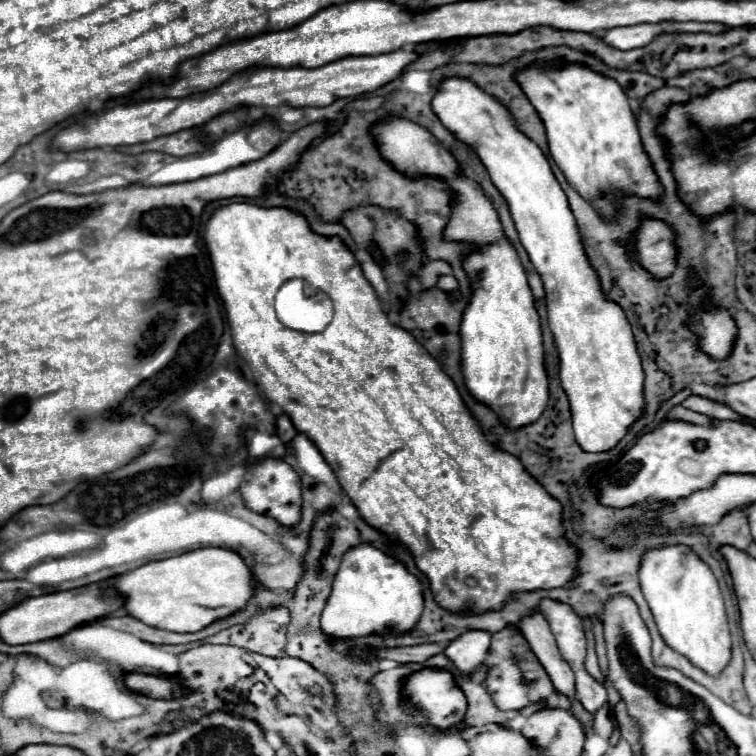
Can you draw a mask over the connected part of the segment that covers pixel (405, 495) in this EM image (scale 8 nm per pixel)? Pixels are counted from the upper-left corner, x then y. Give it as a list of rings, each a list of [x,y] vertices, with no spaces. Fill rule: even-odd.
[[[229,203],[227,207],[219,207],[213,213],[213,217],[209,219],[209,223],[205,227],[205,243],[207,243],[209,255],[211,255],[211,263],[213,263],[217,291],[219,291],[225,311],[227,311],[227,319],[231,325],[231,335],[235,341],[237,355],[251,369],[255,383],[261,387],[263,395],[269,401],[277,403],[283,409],[283,413],[287,413],[291,417],[297,431],[305,433],[319,447],[319,451],[323,453],[327,463],[333,467],[345,495],[357,507],[359,515],[367,521],[367,525],[371,525],[373,529],[379,529],[379,533],[385,533],[393,545],[401,543],[409,549],[415,565],[429,579],[433,599],[437,601],[437,605],[441,609],[461,615],[463,601],[467,597],[473,599],[475,605],[479,605],[481,613],[503,609],[503,605],[507,603],[507,597],[511,597],[515,593],[563,587],[563,585],[567,585],[567,581],[571,581],[571,577],[575,577],[575,573],[579,573],[581,551],[573,543],[569,543],[565,537],[561,503],[555,501],[555,497],[551,497],[547,493],[547,489],[543,489],[543,485],[539,485],[539,481],[535,481],[527,473],[527,469],[523,469],[523,463],[517,457],[511,457],[511,453],[503,453],[501,449],[495,449],[495,445],[491,445],[487,441],[487,437],[483,437],[483,429],[477,423],[477,419],[471,415],[467,405],[463,403],[463,399],[457,391],[457,385],[441,369],[441,365],[423,349],[423,345],[419,345],[415,341],[415,337],[409,331],[393,325],[387,319],[387,313],[383,311],[383,305],[381,305],[377,293],[373,291],[371,283],[365,279],[363,271],[359,267],[355,267],[353,253],[347,251],[347,247],[337,237],[325,239],[325,237],[311,233],[307,227],[307,221],[301,215],[291,213],[287,209],[263,209],[263,207],[249,205],[249,203]],[[289,279],[303,279],[309,291],[321,291],[333,301],[335,317],[323,333],[307,335],[307,333],[299,333],[299,331],[289,331],[275,317],[275,309],[273,309],[275,293],[279,291],[279,283],[285,283]],[[467,577],[473,577],[477,581],[477,585],[469,587],[465,583]]]

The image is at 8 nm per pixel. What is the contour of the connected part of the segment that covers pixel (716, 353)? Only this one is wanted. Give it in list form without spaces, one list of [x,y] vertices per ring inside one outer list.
[[[711,309],[699,311],[695,317],[689,319],[689,325],[701,337],[701,349],[715,359],[723,359],[729,355],[737,327],[731,319],[731,313],[725,309]]]

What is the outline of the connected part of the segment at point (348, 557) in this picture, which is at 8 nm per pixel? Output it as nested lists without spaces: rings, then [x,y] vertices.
[[[359,545],[343,555],[343,563],[333,581],[333,593],[321,617],[321,625],[327,637],[339,637],[339,639],[355,639],[355,637],[385,635],[385,633],[405,635],[415,627],[415,621],[419,621],[421,611],[423,611],[423,593],[419,581],[411,573],[407,573],[405,567],[397,563],[393,557],[385,555],[383,551],[371,545]]]

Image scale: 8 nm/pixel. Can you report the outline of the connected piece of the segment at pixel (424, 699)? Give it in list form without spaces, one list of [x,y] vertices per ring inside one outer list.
[[[423,669],[413,673],[405,679],[403,691],[409,701],[417,705],[439,729],[447,729],[459,723],[467,709],[465,695],[453,683],[453,675],[449,671]]]

